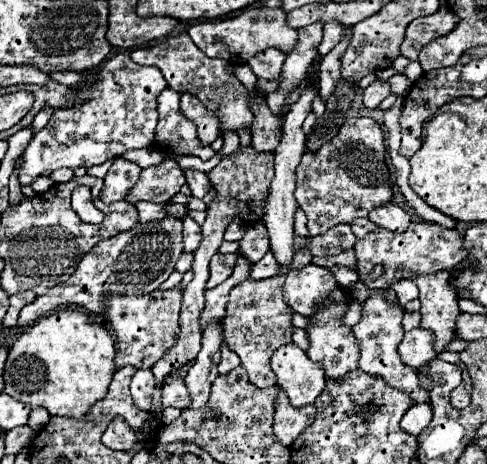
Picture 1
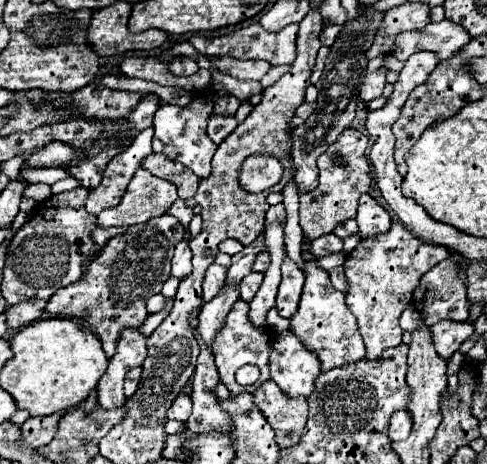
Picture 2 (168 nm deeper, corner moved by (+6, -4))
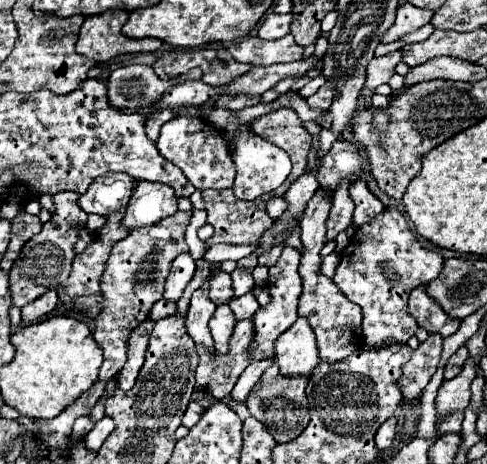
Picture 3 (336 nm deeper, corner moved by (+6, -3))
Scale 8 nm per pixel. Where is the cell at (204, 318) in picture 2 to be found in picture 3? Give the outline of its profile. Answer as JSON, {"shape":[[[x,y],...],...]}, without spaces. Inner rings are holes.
{"shape":[[[250,253],[248,257],[244,257],[244,259],[240,259],[238,261],[238,267],[234,269],[234,273],[232,273],[232,287],[234,287],[234,293],[236,293],[236,297],[240,297],[240,295],[246,295],[246,293],[250,293],[252,291],[252,287],[254,287],[254,279],[252,279],[252,271],[254,271],[254,267],[258,265],[258,255],[254,255],[254,253]]]}

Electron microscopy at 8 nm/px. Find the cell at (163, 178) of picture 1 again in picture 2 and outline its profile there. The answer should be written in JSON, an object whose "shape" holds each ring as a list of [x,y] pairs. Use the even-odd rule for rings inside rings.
{"shape":[[[138,168],[120,204],[98,214],[98,226],[110,228],[142,224],[154,216],[166,214],[166,210],[172,206],[176,198],[178,194],[172,182],[160,180],[148,170]]]}

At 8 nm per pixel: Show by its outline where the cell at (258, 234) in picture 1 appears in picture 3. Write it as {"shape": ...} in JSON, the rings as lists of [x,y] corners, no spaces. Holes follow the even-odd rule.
{"shape":[[[274,245],[272,249],[264,251],[264,253],[258,257],[258,265],[266,265],[266,267],[272,267],[272,265],[278,261],[278,257],[280,257],[282,249],[284,249],[284,245]]]}

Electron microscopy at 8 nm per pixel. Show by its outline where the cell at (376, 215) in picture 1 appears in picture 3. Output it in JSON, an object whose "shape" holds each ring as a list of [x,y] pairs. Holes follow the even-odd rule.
{"shape":[[[356,179],[350,185],[350,197],[356,205],[356,209],[354,209],[354,227],[360,227],[360,225],[368,223],[370,219],[374,219],[374,215],[384,211],[382,201],[370,193],[370,189],[366,187],[366,183],[362,179]]]}

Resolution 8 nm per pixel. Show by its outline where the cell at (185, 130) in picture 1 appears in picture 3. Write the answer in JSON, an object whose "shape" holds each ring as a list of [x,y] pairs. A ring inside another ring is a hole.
{"shape":[[[180,115],[170,119],[168,123],[162,125],[160,129],[160,139],[156,141],[158,153],[174,163],[176,167],[182,169],[186,179],[198,189],[228,189],[234,185],[236,177],[236,167],[230,159],[226,139],[218,131],[214,131],[204,119],[190,117],[190,115]]]}

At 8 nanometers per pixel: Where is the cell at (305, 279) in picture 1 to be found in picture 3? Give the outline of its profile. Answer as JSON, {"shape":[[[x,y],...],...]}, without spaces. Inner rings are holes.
{"shape":[[[284,247],[280,259],[274,267],[270,267],[270,275],[266,279],[266,289],[270,293],[270,303],[260,307],[254,315],[254,341],[250,345],[250,359],[270,359],[274,357],[274,343],[276,339],[296,323],[298,313],[298,299],[302,295],[302,279],[298,275],[300,265],[300,251],[292,247]]]}

